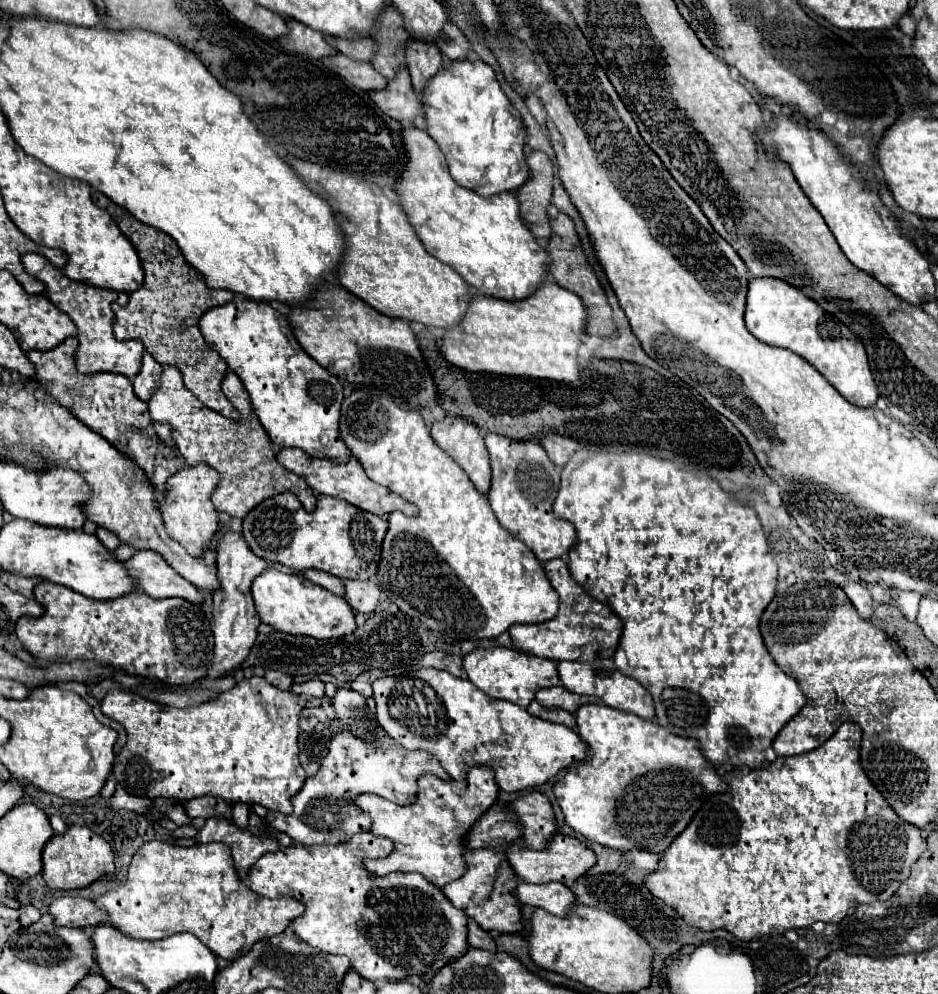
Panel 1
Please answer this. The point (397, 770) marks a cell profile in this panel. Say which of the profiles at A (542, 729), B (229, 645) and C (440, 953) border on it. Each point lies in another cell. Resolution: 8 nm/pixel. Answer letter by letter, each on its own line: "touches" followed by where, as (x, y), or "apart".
A: touches (417, 750)
B: apart
C: touches (330, 844)

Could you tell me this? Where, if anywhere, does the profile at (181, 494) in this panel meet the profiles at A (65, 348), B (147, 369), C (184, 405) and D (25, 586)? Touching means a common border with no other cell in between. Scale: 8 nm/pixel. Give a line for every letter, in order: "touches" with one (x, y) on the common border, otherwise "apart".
A: touches (177, 471)
B: apart
C: touches (215, 485)
D: apart

